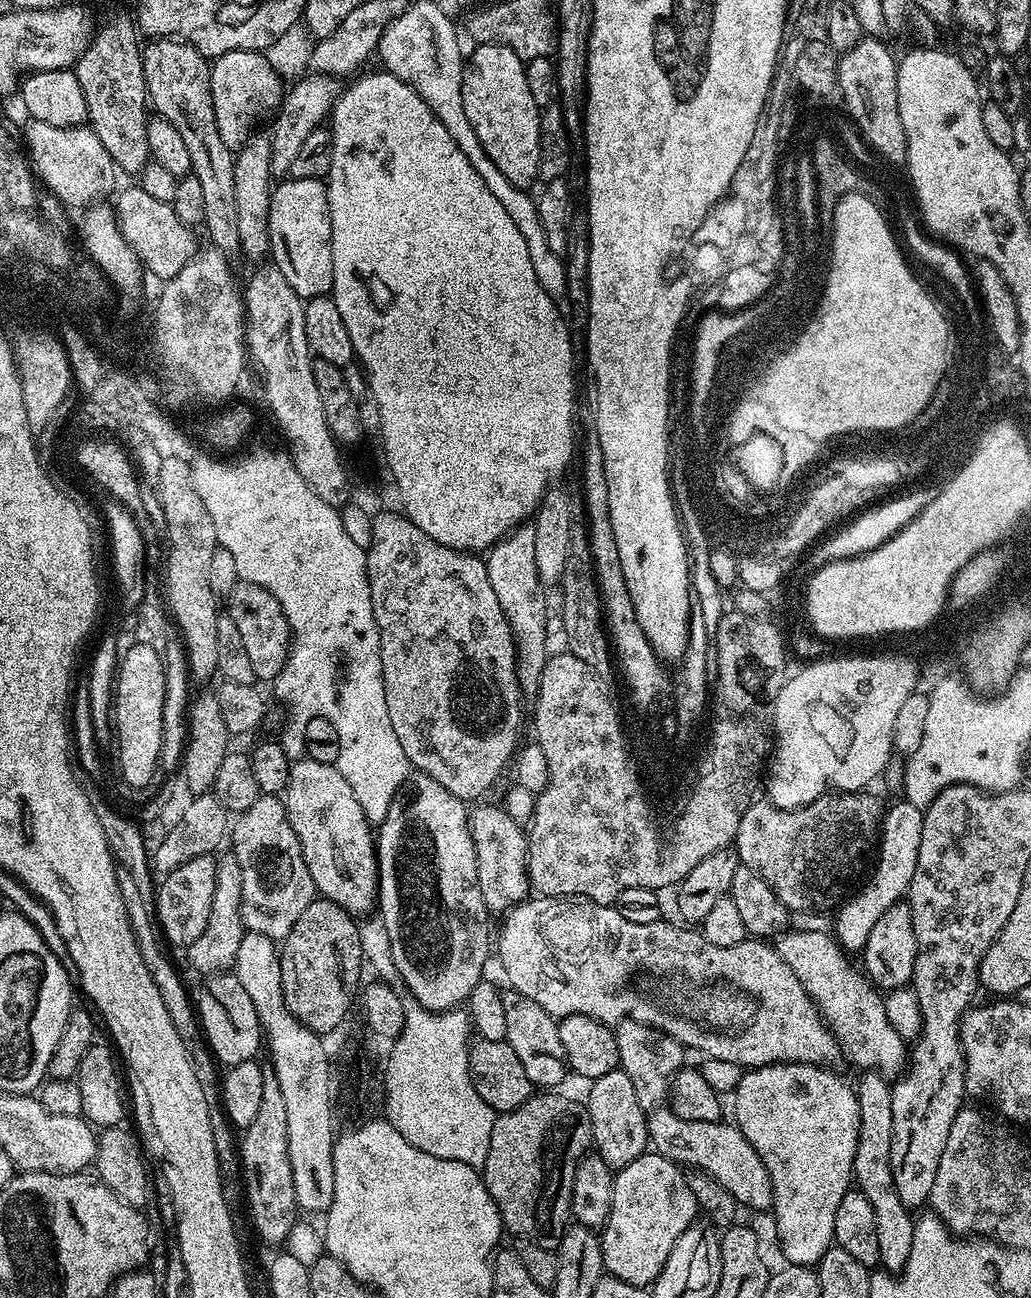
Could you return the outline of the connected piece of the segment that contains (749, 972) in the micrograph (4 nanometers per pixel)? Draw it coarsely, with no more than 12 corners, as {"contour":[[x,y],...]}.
{"contour":[[508,909],[500,964],[557,1018],[631,1018],[734,1062],[842,1047],[760,938]]}

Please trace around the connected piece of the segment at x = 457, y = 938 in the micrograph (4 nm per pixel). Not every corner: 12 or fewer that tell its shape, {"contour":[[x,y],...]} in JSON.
{"contour":[[405,780],[378,825],[378,916],[421,1009],[485,975],[469,805]]}

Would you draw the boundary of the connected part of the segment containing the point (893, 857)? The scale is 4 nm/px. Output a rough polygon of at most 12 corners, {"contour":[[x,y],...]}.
{"contour":[[924,809],[884,814],[880,861],[838,908],[838,940],[863,953],[874,922],[907,897]]}

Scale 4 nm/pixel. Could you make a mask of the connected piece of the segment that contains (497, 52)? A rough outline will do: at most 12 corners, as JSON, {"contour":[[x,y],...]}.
{"contour":[[478,44],[462,106],[515,184],[540,174],[540,114],[525,61]]}

